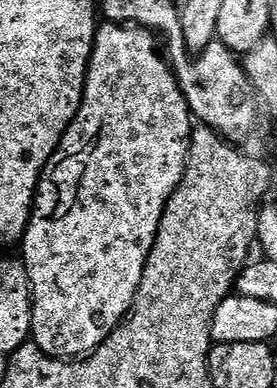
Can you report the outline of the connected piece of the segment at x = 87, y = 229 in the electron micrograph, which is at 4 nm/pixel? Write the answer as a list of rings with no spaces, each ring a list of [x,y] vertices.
[[[105,21],[97,29],[96,39],[92,45],[88,75],[84,78],[82,104],[78,108],[70,128],[62,136],[58,148],[52,153],[51,160],[44,165],[44,173],[40,175],[40,183],[36,185],[36,200],[32,203],[32,218],[28,221],[28,230],[22,239],[22,247],[24,246],[22,261],[32,289],[32,333],[30,338],[36,343],[37,348],[48,357],[76,360],[81,356],[87,356],[99,350],[101,344],[127,318],[129,310],[132,309],[132,301],[136,298],[140,287],[146,260],[154,248],[154,240],[158,236],[158,228],[166,204],[186,172],[193,129],[192,111],[188,109],[188,101],[184,98],[180,82],[158,45],[157,35],[153,34],[151,30],[147,30],[145,26]]]

